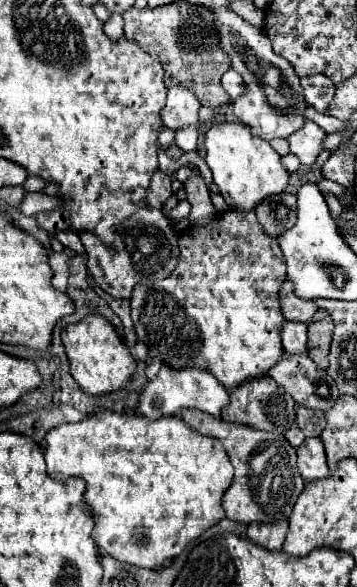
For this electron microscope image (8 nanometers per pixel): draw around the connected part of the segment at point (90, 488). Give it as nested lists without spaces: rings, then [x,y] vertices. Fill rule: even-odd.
[[[106,410],[90,414],[76,424],[60,424],[50,430],[44,440],[44,458],[50,478],[66,480],[74,476],[86,482],[84,502],[96,522],[94,540],[102,552],[120,562],[148,570],[160,568],[166,560],[180,556],[192,540],[224,518],[222,494],[234,480],[234,470],[226,450],[222,442],[192,430],[180,416],[148,420],[140,414],[130,416],[126,412],[118,414]]]

